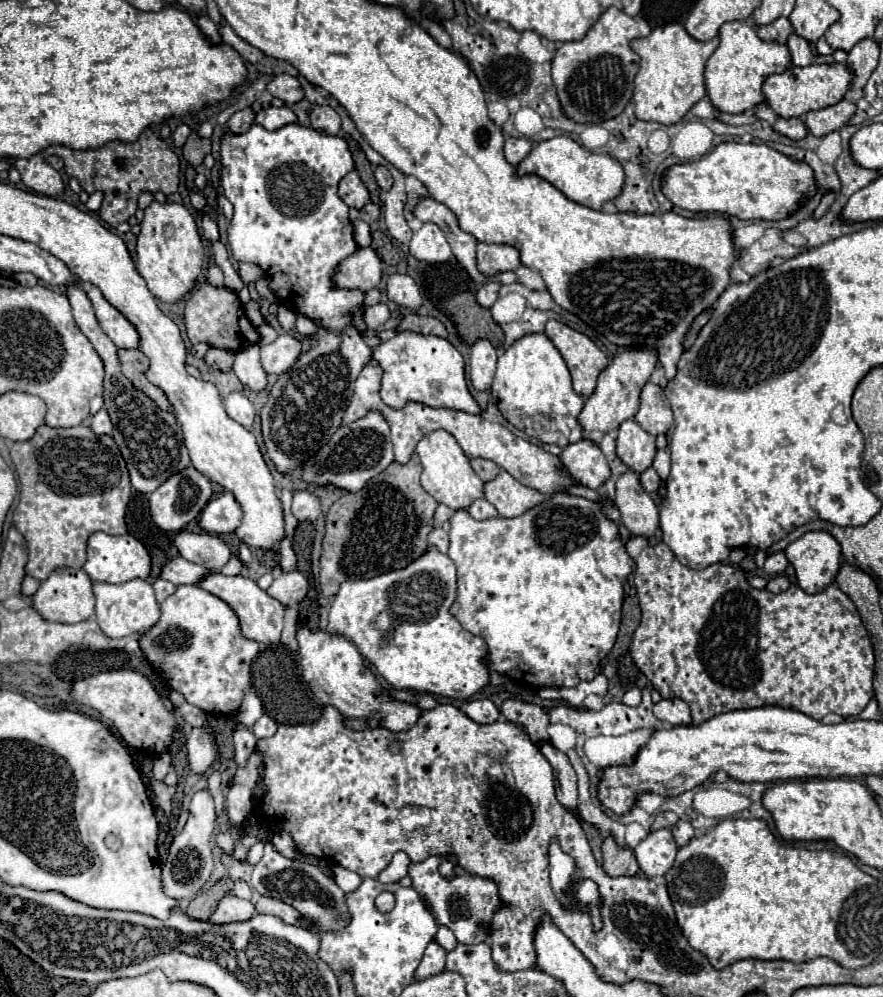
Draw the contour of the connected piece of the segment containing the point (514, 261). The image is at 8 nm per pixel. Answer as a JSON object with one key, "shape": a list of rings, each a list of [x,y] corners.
{"shape":[[[478,243],[478,269],[484,275],[496,275],[502,271],[516,271],[520,267],[520,253],[510,245]]]}

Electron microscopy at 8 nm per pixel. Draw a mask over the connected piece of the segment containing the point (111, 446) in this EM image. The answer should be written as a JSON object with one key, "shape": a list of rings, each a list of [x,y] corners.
{"shape":[[[40,425],[28,441],[12,443],[12,463],[20,479],[20,503],[14,509],[14,525],[28,541],[26,575],[44,581],[56,567],[82,567],[86,561],[86,541],[92,533],[104,531],[110,535],[126,533],[126,505],[130,501],[130,477],[120,449],[110,435],[96,435],[90,427],[78,425],[70,429],[54,429]]]}

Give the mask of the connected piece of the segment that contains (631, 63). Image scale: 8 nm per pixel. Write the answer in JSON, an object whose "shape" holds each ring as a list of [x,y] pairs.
{"shape":[[[610,7],[584,39],[562,43],[552,59],[552,81],[564,117],[594,125],[618,117],[632,99],[634,75],[640,63],[640,57],[630,49],[630,41],[648,37],[648,33],[650,25],[642,17],[628,17],[624,11]]]}

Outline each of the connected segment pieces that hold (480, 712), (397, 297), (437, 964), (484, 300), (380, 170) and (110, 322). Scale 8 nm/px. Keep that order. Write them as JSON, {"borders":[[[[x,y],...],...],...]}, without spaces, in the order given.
{"borders":[[[[474,699],[474,701],[466,701],[460,707],[470,719],[474,719],[476,723],[494,723],[500,717],[498,707],[490,701],[490,699]]],[[[390,275],[388,277],[388,299],[394,301],[400,307],[406,309],[420,309],[422,305],[422,297],[420,297],[420,289],[414,283],[414,279],[410,275]]],[[[432,941],[426,951],[424,951],[424,957],[414,973],[414,981],[422,981],[422,979],[428,979],[432,975],[438,975],[444,971],[444,963],[446,963],[446,951],[436,943]]],[[[486,283],[478,289],[476,293],[476,299],[482,307],[492,307],[494,301],[498,299],[498,289],[500,289],[500,283]]],[[[378,165],[376,171],[374,171],[374,175],[376,175],[376,181],[378,181],[378,185],[380,185],[382,191],[388,191],[392,187],[392,175],[390,175],[390,171],[386,167]]],[[[84,283],[82,289],[86,291],[88,299],[94,305],[96,319],[98,319],[102,331],[116,343],[116,347],[136,349],[138,347],[138,333],[136,333],[134,325],[104,299],[104,295],[100,293],[100,289],[96,285]]]]}

